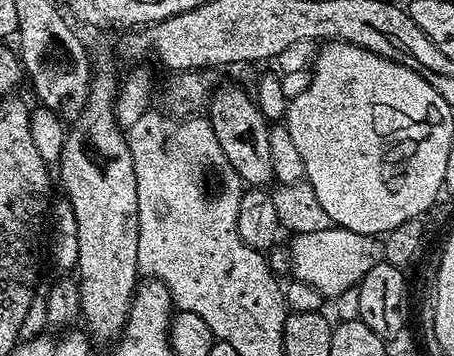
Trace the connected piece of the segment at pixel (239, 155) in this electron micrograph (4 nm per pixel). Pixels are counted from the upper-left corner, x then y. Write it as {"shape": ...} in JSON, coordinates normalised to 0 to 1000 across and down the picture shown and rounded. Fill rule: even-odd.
{"shape":[[[515,236],[474,244],[458,281],[458,334],[467,365],[476,365],[476,393],[507,461],[540,520],[577,522],[599,494],[599,404],[595,360],[584,326],[568,306],[568,284],[533,247]]]}

